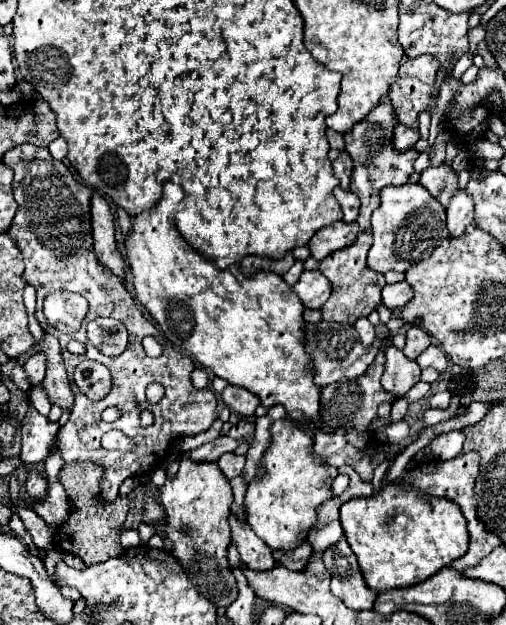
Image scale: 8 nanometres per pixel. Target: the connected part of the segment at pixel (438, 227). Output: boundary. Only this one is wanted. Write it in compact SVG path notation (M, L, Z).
M418 183L410 185L398 185L398 187L384 187L382 191L382 203L372 213L372 233L374 233L374 245L368 251L368 267L376 273L386 271L408 271L414 263L426 259L444 239L448 239L446 229L446 211L444 207Z

